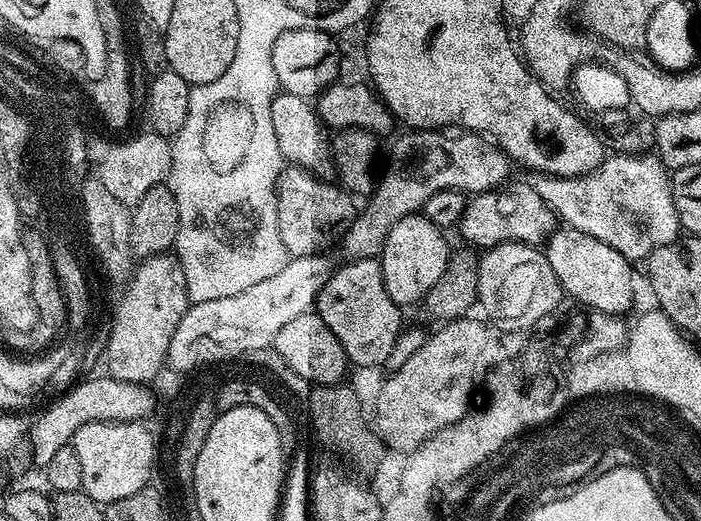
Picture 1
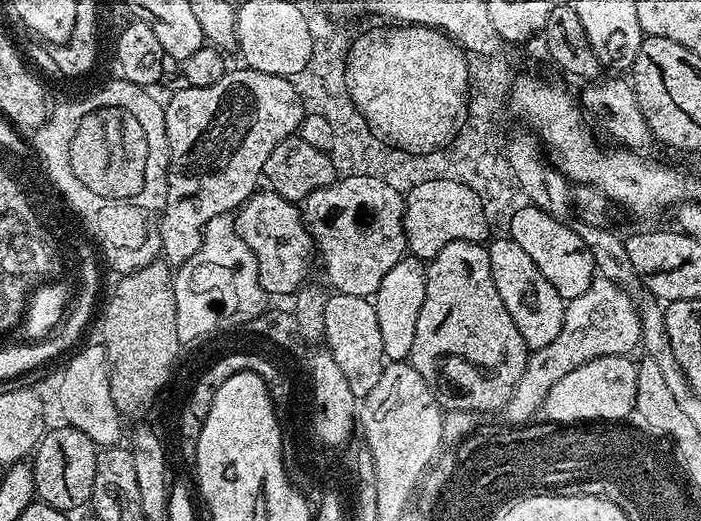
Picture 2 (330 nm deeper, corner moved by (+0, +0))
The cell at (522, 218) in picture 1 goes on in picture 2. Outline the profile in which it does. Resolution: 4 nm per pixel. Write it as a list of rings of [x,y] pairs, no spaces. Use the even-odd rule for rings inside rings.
[[[443,178],[421,182],[404,196],[404,237],[408,243],[407,251],[416,259],[427,262],[433,260],[438,250],[450,242],[469,240],[475,244],[484,244],[489,239],[488,216],[490,217],[489,209],[469,186]]]

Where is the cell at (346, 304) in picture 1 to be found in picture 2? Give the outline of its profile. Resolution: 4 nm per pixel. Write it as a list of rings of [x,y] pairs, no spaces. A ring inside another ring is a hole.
[[[257,190],[246,203],[240,205],[234,226],[258,262],[258,282],[264,287],[265,293],[269,297],[291,297],[295,294],[305,283],[307,276],[304,275],[308,272],[312,256],[314,260],[312,236],[304,225],[301,209],[277,192]]]

